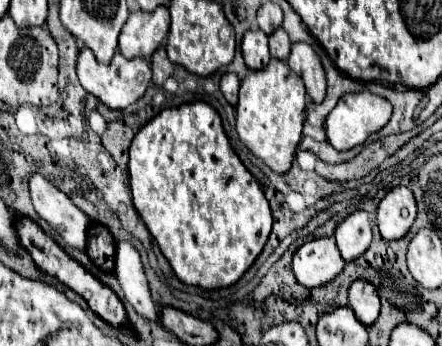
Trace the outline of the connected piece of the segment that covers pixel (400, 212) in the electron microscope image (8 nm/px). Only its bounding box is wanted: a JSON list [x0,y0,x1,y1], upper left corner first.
[378,186,416,240]

